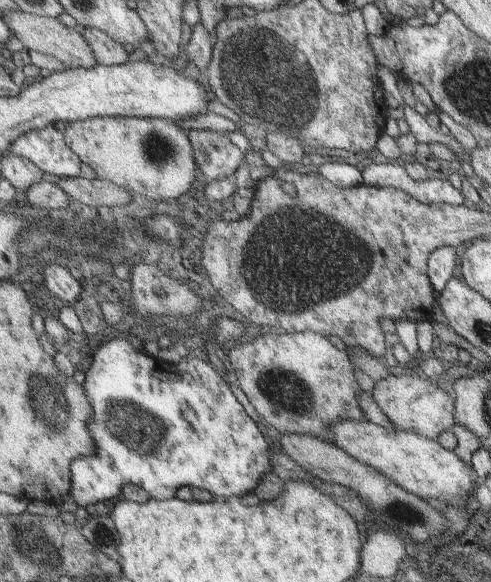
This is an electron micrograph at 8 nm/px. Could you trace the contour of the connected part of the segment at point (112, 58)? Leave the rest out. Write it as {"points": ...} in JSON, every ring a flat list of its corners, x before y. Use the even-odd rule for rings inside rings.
{"points":[[80,27,80,32,92,46,99,65,113,66,126,64,130,61,129,49,124,48,120,42,113,40,100,28]]}

